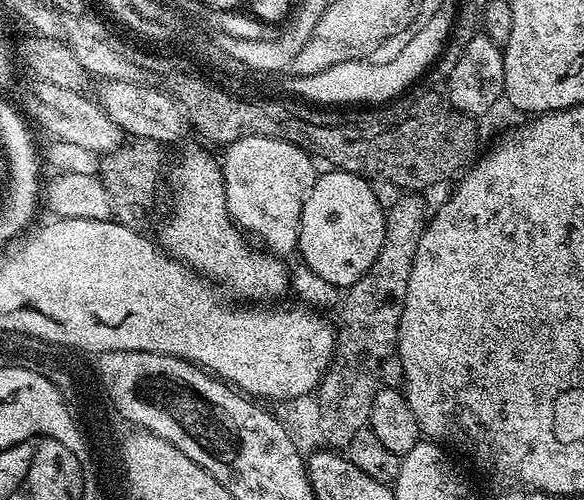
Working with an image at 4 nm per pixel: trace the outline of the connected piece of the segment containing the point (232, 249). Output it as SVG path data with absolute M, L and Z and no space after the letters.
M205 149L187 150L169 177L173 184L173 214L161 229L159 244L162 250L216 283L226 294L234 293L237 296L234 298L250 297L253 300L250 302L257 303L260 297L288 294L290 270L280 256L254 244L233 220L227 211L225 180L218 158L213 158L208 153L210 150Z

